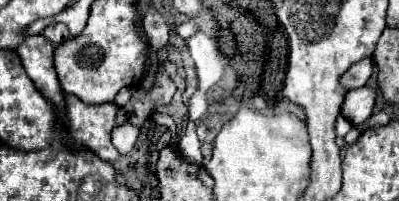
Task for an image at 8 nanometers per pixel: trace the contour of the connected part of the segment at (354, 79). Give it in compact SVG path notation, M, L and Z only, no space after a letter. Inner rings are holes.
M371 58L367 60L361 60L359 64L353 64L339 80L339 84L345 88L345 90L351 90L351 88L361 88L367 84L369 76L373 74L373 62Z

